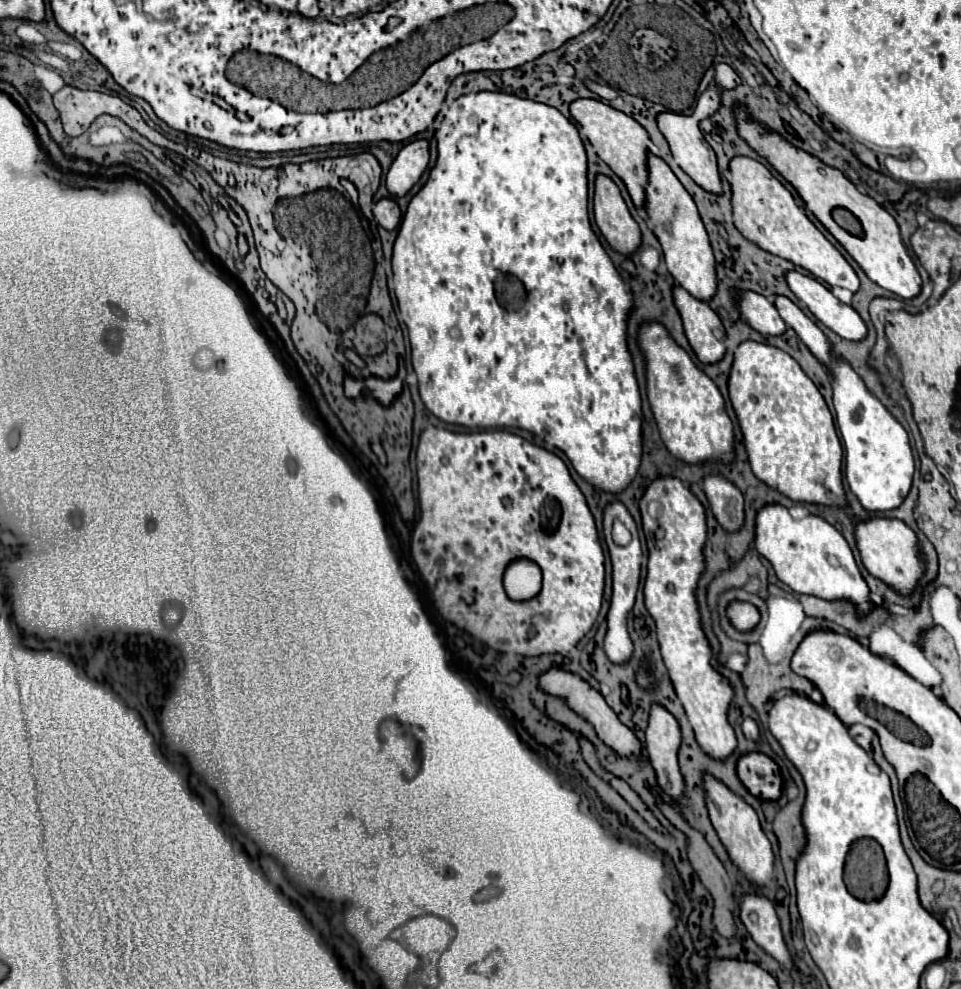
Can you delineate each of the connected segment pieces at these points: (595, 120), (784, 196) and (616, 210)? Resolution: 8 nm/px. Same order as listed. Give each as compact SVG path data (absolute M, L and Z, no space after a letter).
M578 99L570 105L570 113L580 123L582 131L586 133L598 157L624 181L632 197L632 203L636 205L636 209L640 209L646 199L644 189L648 185L648 153L652 147L646 129L632 117L624 115L622 111L612 109L610 105L598 99Z
M734 157L730 163L732 173L732 213L736 229L756 243L760 249L782 257L796 267L806 269L816 279L830 287L842 287L852 293L858 291L858 277L842 253L814 227L804 211L794 203L790 191L756 159Z
M598 175L596 179L594 219L610 247L618 253L632 253L636 247L640 247L640 229L632 219L618 187L604 175Z

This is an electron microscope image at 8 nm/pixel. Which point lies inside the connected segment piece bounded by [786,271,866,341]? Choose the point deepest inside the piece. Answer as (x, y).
(843, 320)

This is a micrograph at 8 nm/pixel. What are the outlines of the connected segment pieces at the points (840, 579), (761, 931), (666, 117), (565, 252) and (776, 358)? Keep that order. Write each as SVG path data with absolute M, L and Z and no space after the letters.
M766 505L756 515L754 547L772 563L778 579L796 593L814 595L826 601L846 599L856 607L860 617L866 617L876 607L846 539L818 515L808 515L796 521L786 507Z
M744 895L742 903L740 903L740 919L746 925L752 939L768 955L772 955L782 967L786 967L790 971L796 971L794 955L790 955L790 951L784 943L780 921L776 917L776 911L774 911L772 903L766 897Z
M660 113L658 115L658 127L662 131L662 135L666 137L668 145L670 145L670 151L674 155L674 161L682 167L684 173L688 173L692 177L692 181L706 189L708 193L714 193L714 195L722 195L722 181L720 181L720 175L718 175L718 167L716 167L716 155L712 151L712 147L706 143L700 127L698 127L698 117L694 115L680 115L680 113Z
M480 91L480 93L468 93L458 97L448 113L442 119L442 125L436 133L436 141L438 141L438 159L436 165L430 171L430 179L428 183L418 191L418 195L410 201L408 211L404 215L404 221L400 225L398 231L398 239L394 243L394 255L392 255L392 271L394 271L394 291L398 297L398 307L402 313L402 321L408 327L408 337L410 337L410 347L412 347L412 365L414 371L418 375L418 389L420 389L420 397L426 405L426 409L430 413L434 413L438 419L452 423L452 425L464 425L464 427L480 427L480 429L490 429L490 427L520 427L526 429L538 437L542 437L546 443L562 449L566 453L566 457L570 459L570 463L574 465L574 469L578 471L580 477L584 477L588 483L592 483L596 489L604 491L604 493L620 493L624 491L632 479L638 473L640 461L642 461L642 397L640 397L640 389L638 389L638 381L636 381L636 373L634 373L634 361L632 355L628 351L628 341L626 341L626 329L628 329L628 313L634 307L634 295L630 289L626 289L624 279L620 277L620 273L616 271L614 263L610 261L606 249L602 247L600 239L596 237L596 233L590 227L590 217L588 217L588 177L586 177L586 151L584 151L584 143L576 131L576 125L572 125L558 109L548 107L544 103L536 103L530 99L520 99L516 95L508 95L508 93L490 93L490 91Z
M744 341L734 353L728 389L754 475L792 501L842 507L842 445L824 397L802 367L782 349Z

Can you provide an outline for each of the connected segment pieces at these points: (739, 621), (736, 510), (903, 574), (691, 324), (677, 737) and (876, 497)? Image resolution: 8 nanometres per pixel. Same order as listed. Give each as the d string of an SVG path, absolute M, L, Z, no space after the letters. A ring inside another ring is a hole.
M740 601L730 603L728 617L734 623L734 627L740 629L740 631L748 631L760 621L758 609L754 605L750 605L750 603L740 603Z
M718 475L704 479L704 493L716 521L726 531L738 531L744 525L744 497L736 485Z
M870 519L856 525L856 543L868 573L884 581L890 589L900 595L914 593L920 577L926 571L926 561L920 553L920 541L916 533L900 519Z
M678 285L674 287L674 303L680 311L686 337L696 357L702 363L718 363L726 353L726 347L720 337L724 335L724 327L718 315L706 303L694 299L686 289Z
M654 703L646 727L644 749L648 753L650 765L656 771L660 787L674 799L678 799L684 791L684 779L678 769L680 743L682 733L676 717L666 707Z
M776 297L776 309L784 323L796 331L800 341L810 349L810 353L828 369L832 379L832 403L836 411L836 427L846 453L846 481L850 491L858 497L860 505L868 511L890 511L900 507L912 487L914 457L904 427L888 413L888 409L876 399L858 377L858 373L840 357L832 355L832 345L826 335L808 319L798 305L788 297Z

